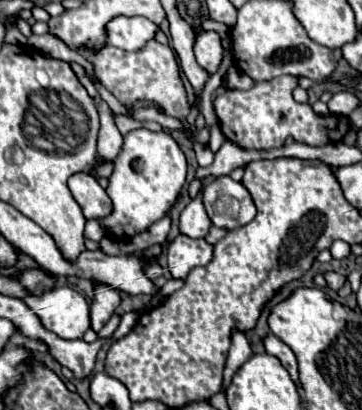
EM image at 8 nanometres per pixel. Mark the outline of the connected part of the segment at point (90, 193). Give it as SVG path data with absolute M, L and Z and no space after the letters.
M87 171L75 173L69 179L69 189L75 197L75 201L81 205L85 219L105 219L113 211L113 203L105 189L95 181L95 177L89 177Z

